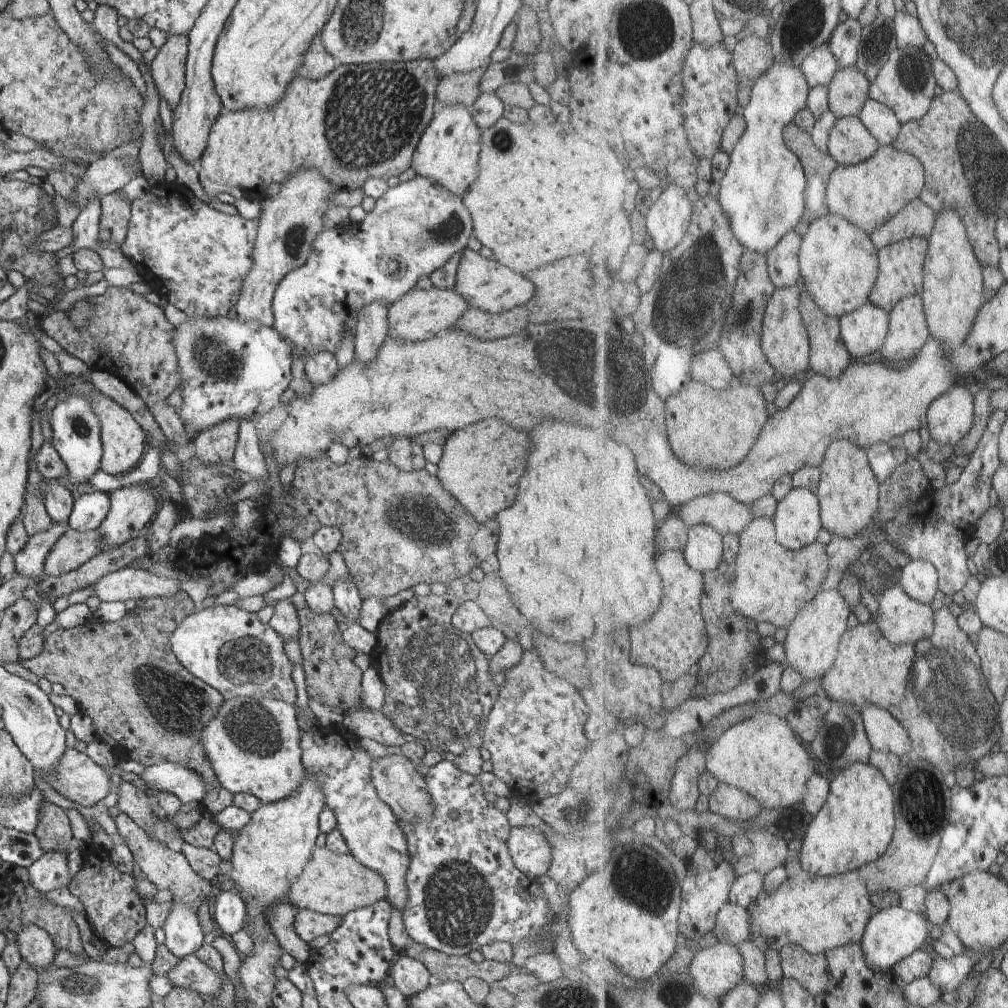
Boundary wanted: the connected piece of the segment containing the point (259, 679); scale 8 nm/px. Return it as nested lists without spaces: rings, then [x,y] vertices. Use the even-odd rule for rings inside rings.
[[[235,604],[195,610],[173,630],[169,644],[179,663],[221,692],[223,699],[249,695],[291,705],[297,701],[291,677],[293,664],[286,656],[285,642],[269,623],[262,623],[256,613]]]

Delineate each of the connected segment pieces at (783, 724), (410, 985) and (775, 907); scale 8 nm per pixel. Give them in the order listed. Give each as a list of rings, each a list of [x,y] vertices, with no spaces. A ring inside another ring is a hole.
[[[762,707],[761,710],[752,718],[746,719],[745,721],[732,726],[723,734],[716,734],[716,738],[713,741],[712,747],[709,751],[707,766],[709,771],[713,773],[720,780],[720,782],[730,783],[732,785],[736,785],[737,787],[743,788],[744,790],[750,792],[750,794],[754,794],[754,796],[756,796],[756,798],[758,798],[758,800],[766,806],[766,809],[774,809],[786,808],[794,806],[794,804],[798,804],[798,802],[805,802],[806,794],[809,792],[809,782],[814,777],[814,774],[818,773],[818,762],[819,760],[814,756],[814,751],[811,749],[811,745],[799,736],[797,730],[792,726],[792,723],[788,718],[780,718],[778,714],[768,712]]]
[[[402,951],[390,964],[388,981],[406,998],[410,998],[430,986],[428,982],[430,975],[422,962],[410,958]]]
[[[804,870],[791,876],[772,894],[758,896],[749,908],[752,912],[753,937],[763,950],[781,952],[785,946],[800,944],[812,954],[825,953],[850,943],[862,943],[868,924],[876,914],[872,892],[861,870],[838,876],[818,876]]]

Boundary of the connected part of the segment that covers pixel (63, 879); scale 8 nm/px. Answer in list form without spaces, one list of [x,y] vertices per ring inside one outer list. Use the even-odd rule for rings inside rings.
[[[50,850],[27,868],[28,881],[41,894],[59,888],[69,888],[72,877],[68,864],[67,852]]]

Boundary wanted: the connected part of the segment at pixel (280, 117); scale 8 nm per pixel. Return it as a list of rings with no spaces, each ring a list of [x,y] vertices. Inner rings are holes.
[[[422,59],[410,62],[388,62],[388,63],[372,63],[362,65],[342,65],[335,67],[328,76],[324,76],[322,80],[306,80],[302,77],[294,77],[294,80],[288,84],[284,96],[280,102],[276,102],[276,106],[266,108],[266,110],[258,110],[251,108],[250,110],[241,110],[238,112],[228,112],[222,116],[218,115],[216,122],[212,125],[206,150],[201,158],[202,169],[199,171],[199,179],[202,188],[211,196],[215,197],[219,192],[227,192],[234,197],[239,197],[240,193],[254,192],[258,190],[264,192],[272,183],[278,182],[284,184],[288,178],[292,178],[294,174],[298,174],[300,170],[318,170],[320,174],[326,177],[338,188],[360,188],[368,178],[380,177],[388,178],[392,176],[400,176],[402,172],[408,170],[412,166],[412,156],[423,132],[432,120],[436,107],[436,90],[439,84],[438,72],[434,68],[434,61],[430,59]]]

